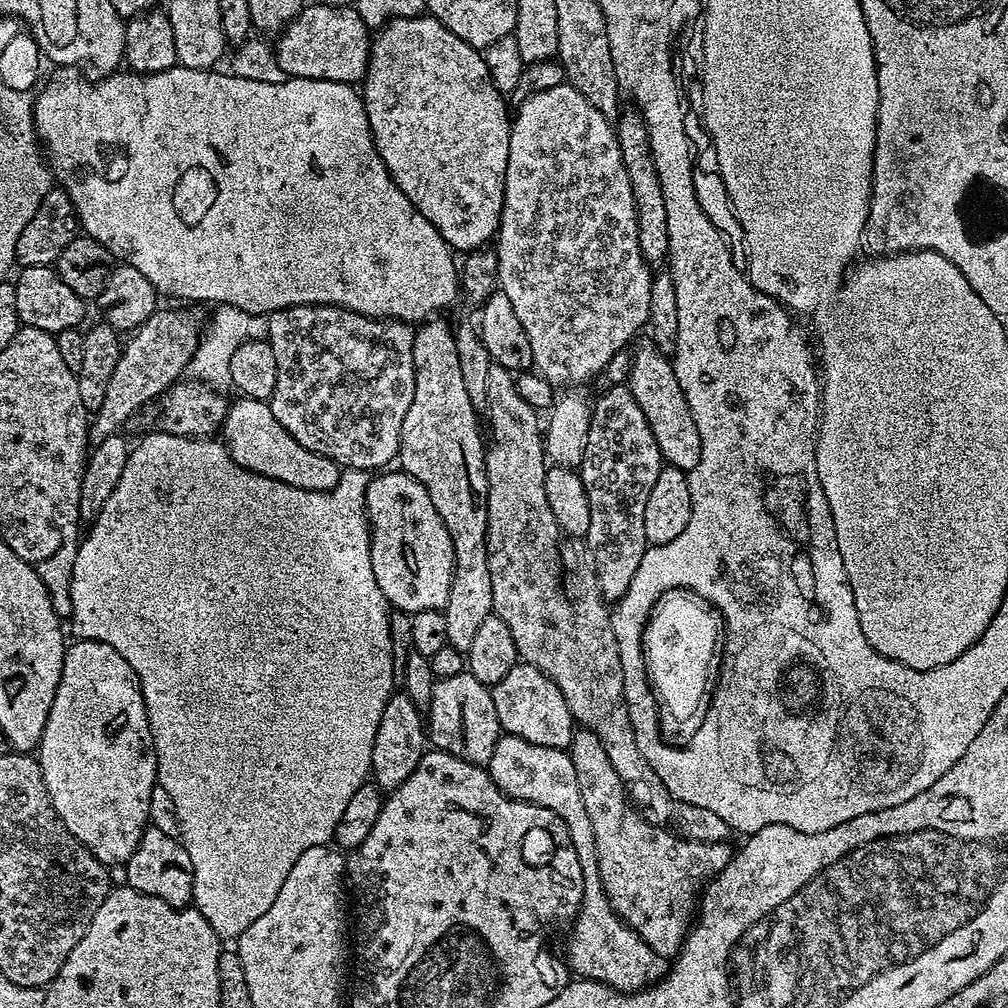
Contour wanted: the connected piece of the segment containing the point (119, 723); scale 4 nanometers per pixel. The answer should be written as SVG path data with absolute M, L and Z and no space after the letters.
M76 640L67 645L58 690L54 694L54 702L48 711L46 726L42 730L42 738L38 745L38 759L42 778L46 782L46 790L50 794L50 802L54 806L58 818L66 826L66 830L70 830L70 834L74 834L74 838L78 838L78 842L82 842L82 846L86 846L86 850L96 854L96 857L106 866L127 865L130 854L134 854L134 850L138 850L138 842L142 838L144 829L149 827L150 794L158 787L158 781L156 778L156 751L152 745L150 722L146 714L144 695L140 689L140 680L134 674L130 662L126 662L126 658L122 658L122 654L118 654L118 650L114 650L114 646L97 640Z

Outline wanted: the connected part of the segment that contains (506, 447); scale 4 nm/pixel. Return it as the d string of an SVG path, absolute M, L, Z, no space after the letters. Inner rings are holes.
M495 362L489 363L484 408L488 412L486 432L490 439L486 444L484 465L488 479L486 554L490 566L492 611L498 618L502 618L502 622L506 622L506 626L510 626L517 657L523 663L542 670L542 674L549 676L558 686L558 690L562 690L562 698L566 698L566 706L573 721L580 728L589 728L602 742L606 756L610 758L610 766L614 766L625 785L645 784L656 795L635 797L634 800L635 805L645 811L644 817L649 824L667 827L681 839L708 844L725 843L732 835L729 824L710 810L669 796L664 784L656 776L656 771L648 765L646 758L642 758L638 750L634 726L630 726L630 714L624 701L622 662L618 654L618 638L614 638L612 612L600 591L600 584L596 581L595 567L582 551L581 545L579 548L576 545L579 543L573 537L564 534L558 526L558 518L554 518L554 510L550 510L550 502L546 502L546 457L542 420L541 417L540 420L536 417L535 410L528 405L527 398L520 393L512 376L515 376L513 369L503 368Z

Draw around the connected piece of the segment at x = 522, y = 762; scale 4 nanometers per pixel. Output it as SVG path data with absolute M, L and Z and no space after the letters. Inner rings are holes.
M507 734L501 735L498 746L494 746L494 754L490 754L487 764L488 777L498 786L500 792L512 800L525 800L538 806L546 806L546 810L554 810L566 822L566 830L570 830L570 838L574 842L574 850L580 859L584 875L584 893L580 902L580 911L571 921L572 937L568 940L568 956L566 963L573 977L582 980L593 980L612 988L615 992L641 992L652 984L665 979L670 967L669 957L659 956L629 924L610 906L610 898L606 898L606 890L602 886L602 878L598 874L598 850L594 846L594 826L590 823L590 814L586 814L586 806L582 803L582 790L578 790L578 774L574 774L574 762L571 751L554 746L538 746L538 742L526 742L526 738L518 738Z

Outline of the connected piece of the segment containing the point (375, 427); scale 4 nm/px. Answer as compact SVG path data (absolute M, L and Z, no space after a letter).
M307 304L306 306L294 306L283 308L268 316L268 345L274 350L274 362L278 362L278 382L274 382L274 394L271 398L271 406L274 410L274 418L306 446L306 450L314 450L344 470L384 470L388 464L397 459L400 454L400 435L402 434L402 421L406 419L406 410L410 410L410 402L414 402L414 382L416 371L414 370L414 338L416 337L413 325L402 320L390 320L375 316L360 316L349 308L336 308L332 304Z

